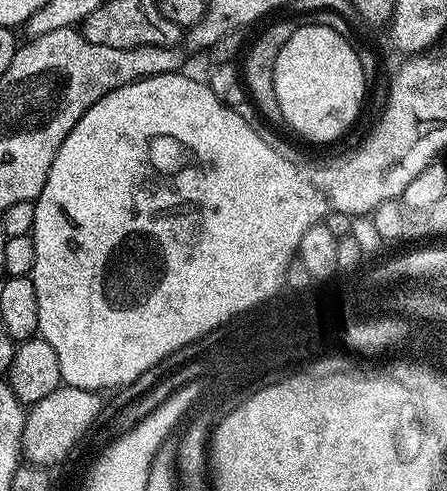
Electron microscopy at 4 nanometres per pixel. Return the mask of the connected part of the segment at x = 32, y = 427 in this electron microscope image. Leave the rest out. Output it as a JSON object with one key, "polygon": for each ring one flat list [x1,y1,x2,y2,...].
{"polygon":[[63,385,48,393,44,401,33,404,26,412,22,434,25,458,47,469,53,468,53,463,62,465,76,443,88,433,88,429,99,422,99,415,104,410,102,398,99,392]]}

